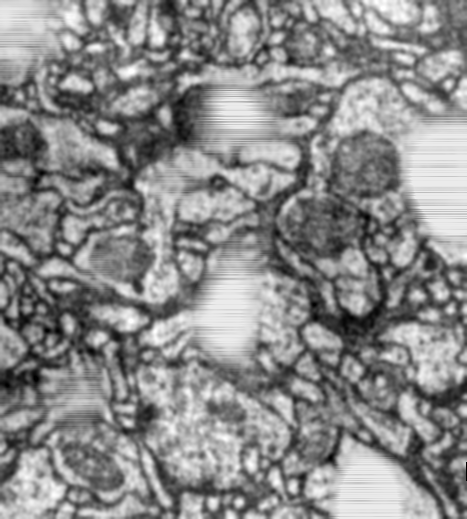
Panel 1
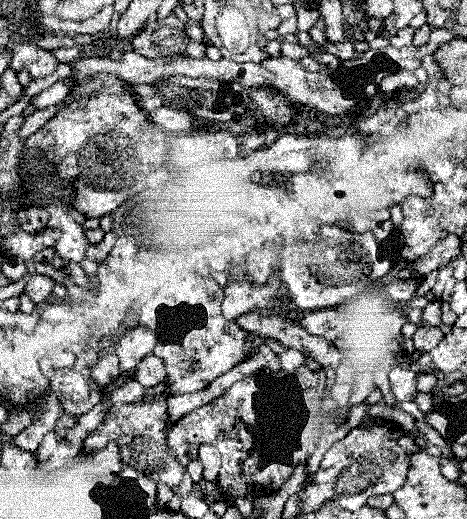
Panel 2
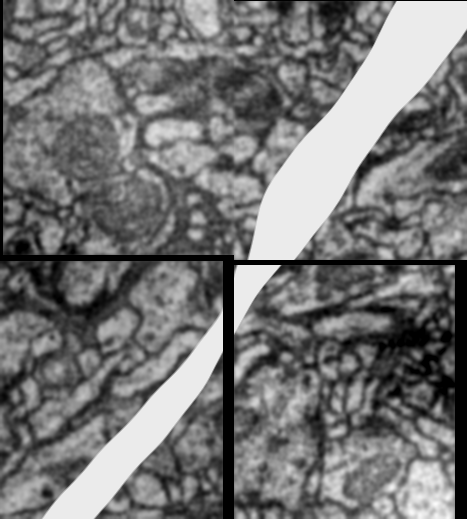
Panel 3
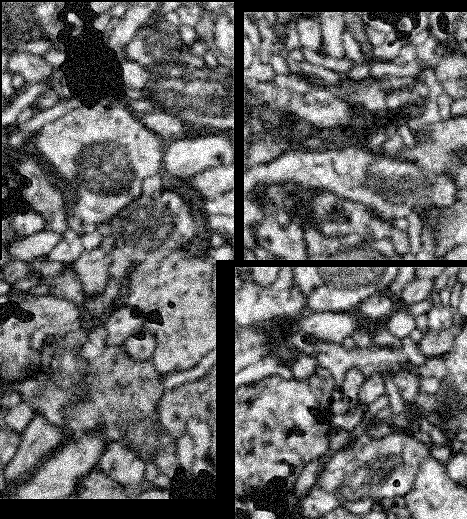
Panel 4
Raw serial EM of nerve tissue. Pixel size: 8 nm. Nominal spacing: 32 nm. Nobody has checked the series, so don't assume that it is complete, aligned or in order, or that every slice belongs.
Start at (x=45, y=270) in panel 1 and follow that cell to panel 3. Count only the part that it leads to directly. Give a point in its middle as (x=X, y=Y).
(x=424, y=285)

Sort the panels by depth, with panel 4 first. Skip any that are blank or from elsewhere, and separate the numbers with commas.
4, 2, 1, 3

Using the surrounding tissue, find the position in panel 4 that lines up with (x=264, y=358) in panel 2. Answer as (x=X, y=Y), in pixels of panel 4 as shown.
(x=272, y=360)

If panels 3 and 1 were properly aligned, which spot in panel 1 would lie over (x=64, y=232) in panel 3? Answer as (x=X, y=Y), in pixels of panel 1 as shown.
(x=389, y=249)

